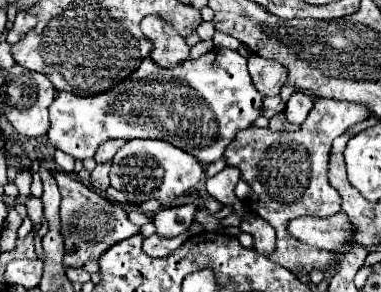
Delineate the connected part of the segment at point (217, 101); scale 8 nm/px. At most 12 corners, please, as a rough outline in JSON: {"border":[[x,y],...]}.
{"border":[[247,59],[141,63],[111,91],[59,91],[49,141],[91,159],[163,139],[209,165],[259,115]]}

